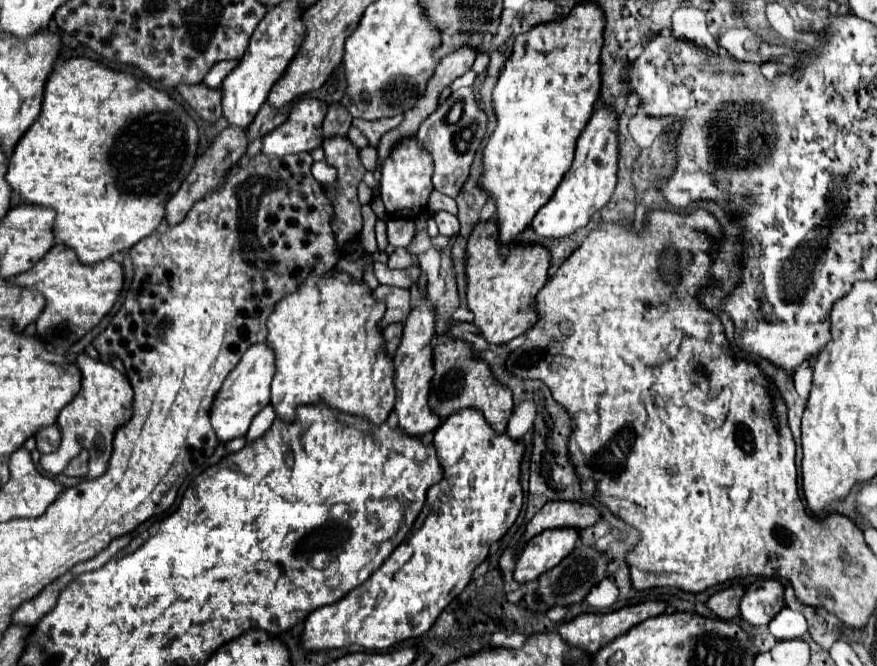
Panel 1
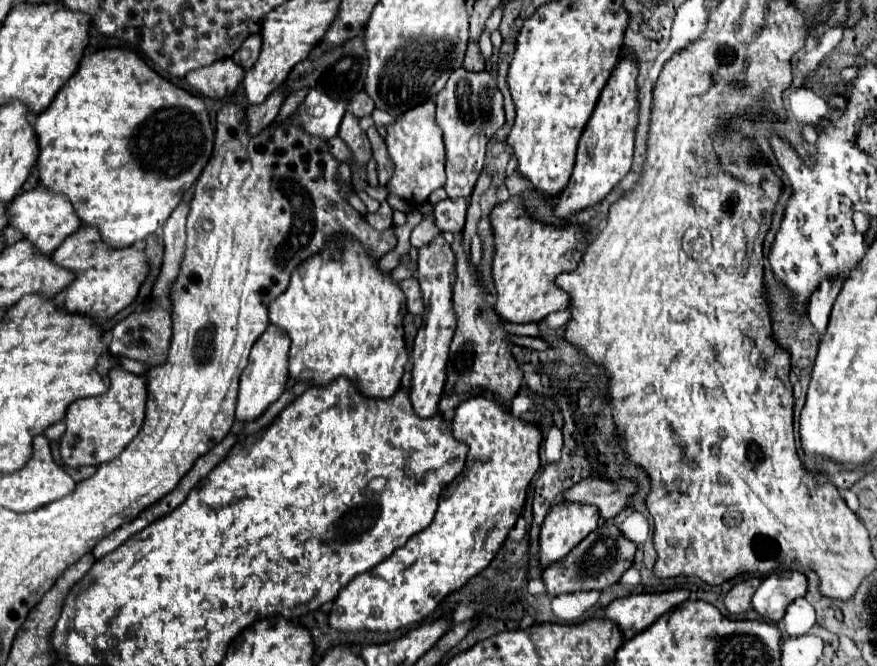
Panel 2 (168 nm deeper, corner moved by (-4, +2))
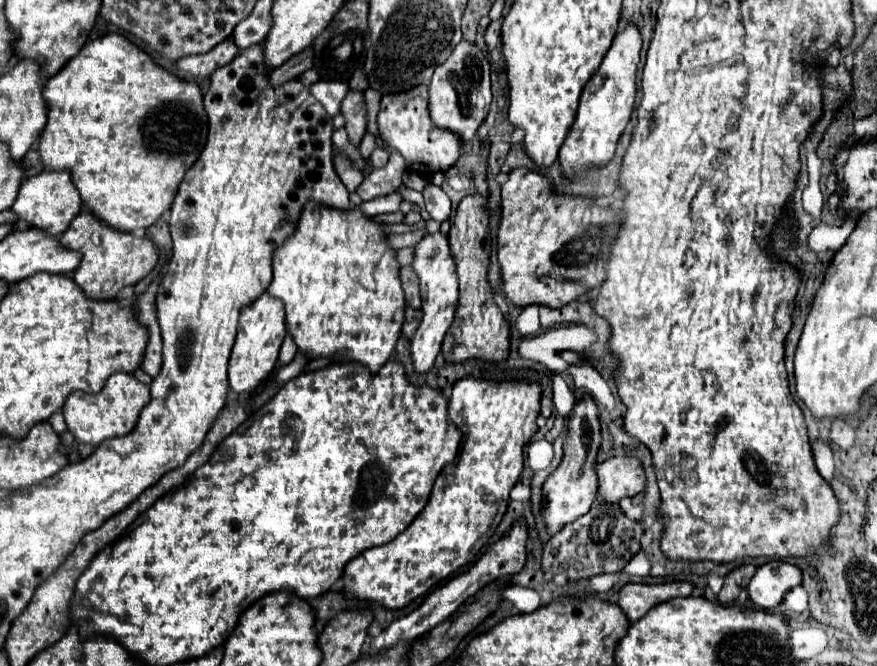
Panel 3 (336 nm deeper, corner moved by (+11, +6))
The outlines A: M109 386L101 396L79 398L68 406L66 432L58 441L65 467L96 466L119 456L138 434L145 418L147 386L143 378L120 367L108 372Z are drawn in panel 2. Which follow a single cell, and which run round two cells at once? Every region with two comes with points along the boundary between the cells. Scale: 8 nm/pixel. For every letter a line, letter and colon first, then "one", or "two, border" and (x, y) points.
A: one

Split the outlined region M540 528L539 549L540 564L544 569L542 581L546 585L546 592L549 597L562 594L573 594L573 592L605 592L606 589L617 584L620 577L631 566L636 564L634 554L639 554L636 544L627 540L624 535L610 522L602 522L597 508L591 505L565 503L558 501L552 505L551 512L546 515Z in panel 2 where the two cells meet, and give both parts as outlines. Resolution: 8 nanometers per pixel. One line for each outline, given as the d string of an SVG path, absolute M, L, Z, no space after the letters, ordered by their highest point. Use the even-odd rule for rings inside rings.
M558 501L543 520L539 535L540 564L543 569L560 562L588 534L602 523L591 505Z
M602 522L594 532L588 534L578 546L574 547L565 558L552 567L544 569L542 581L546 585L549 597L562 594L573 594L573 592L605 592L606 589L617 584L620 577L631 566L636 564L634 554L639 554L636 544L627 540L624 535L610 522Z

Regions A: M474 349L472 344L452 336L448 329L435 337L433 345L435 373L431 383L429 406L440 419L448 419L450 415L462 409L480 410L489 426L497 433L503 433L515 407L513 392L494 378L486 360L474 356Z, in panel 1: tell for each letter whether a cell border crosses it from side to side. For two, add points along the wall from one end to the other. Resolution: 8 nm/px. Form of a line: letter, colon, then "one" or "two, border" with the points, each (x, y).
A: one

